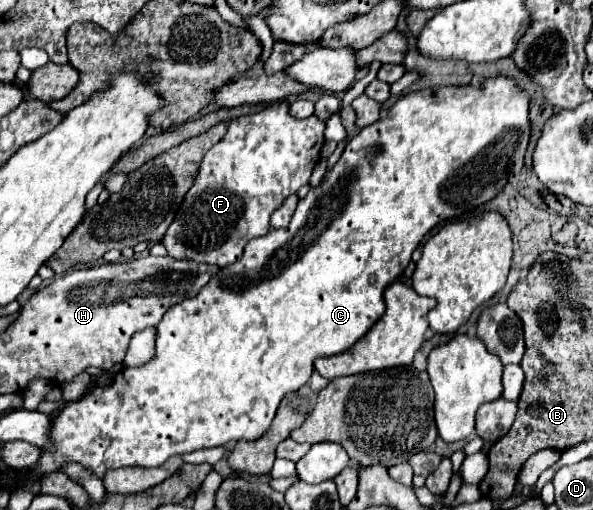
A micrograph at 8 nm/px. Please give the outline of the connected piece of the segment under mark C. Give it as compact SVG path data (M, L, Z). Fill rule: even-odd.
M498 76L486 80L482 88L472 88L472 86L438 86L438 88L428 88L420 92L410 92L402 96L384 118L378 122L362 128L356 136L352 136L340 156L340 160L334 164L330 174L322 180L320 186L312 188L306 198L298 202L298 208L288 224L288 228L282 230L272 230L266 236L250 240L246 244L244 254L240 260L234 264L220 268L218 274L212 276L212 280L194 296L184 300L182 304L176 304L170 308L160 324L156 326L158 336L156 336L156 356L138 368L124 368L116 374L112 386L106 388L90 388L84 398L70 402L62 408L58 418L50 426L50 438L52 446L44 448L42 460L38 462L38 468L34 470L36 476L44 476L50 472L60 472L62 464L68 460L80 462L88 468L92 468L100 478L106 474L106 470L114 468L124 468L124 466L160 466L164 464L170 456L178 454L188 454L200 448L210 448L210 446L224 446L226 442L238 442L242 440L256 440L258 436L266 434L270 428L274 414L278 410L278 404L284 394L298 390L298 386L306 384L312 374L312 364L316 356L332 356L340 354L346 348L350 348L356 340L360 340L372 324L382 316L386 310L384 304L384 290L390 282L394 282L404 268L410 262L412 252L436 224L442 220L458 218L476 206L492 200L496 194L502 192L506 178L512 174L520 174L524 168L524 152L530 140L530 120L528 120L528 96L518 90L514 80Z

